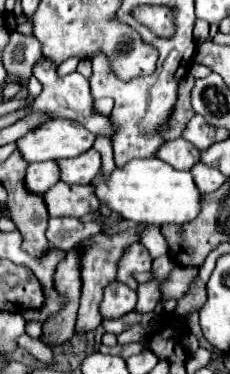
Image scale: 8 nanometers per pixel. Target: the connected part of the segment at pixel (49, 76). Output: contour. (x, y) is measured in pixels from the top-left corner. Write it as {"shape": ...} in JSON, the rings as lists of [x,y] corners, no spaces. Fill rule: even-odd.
{"shape":[[[42,59],[34,67],[34,77],[44,85],[44,91],[36,99],[32,99],[24,107],[20,107],[22,111],[26,111],[26,117],[32,115],[32,113],[44,113],[48,119],[72,119],[72,121],[78,121],[84,127],[88,127],[88,131],[92,131],[94,135],[112,139],[112,135],[114,135],[112,119],[110,119],[110,115],[94,113],[94,97],[90,93],[90,85],[78,71],[70,73],[66,77],[58,77],[56,75],[56,65],[50,63],[48,59]]]}

